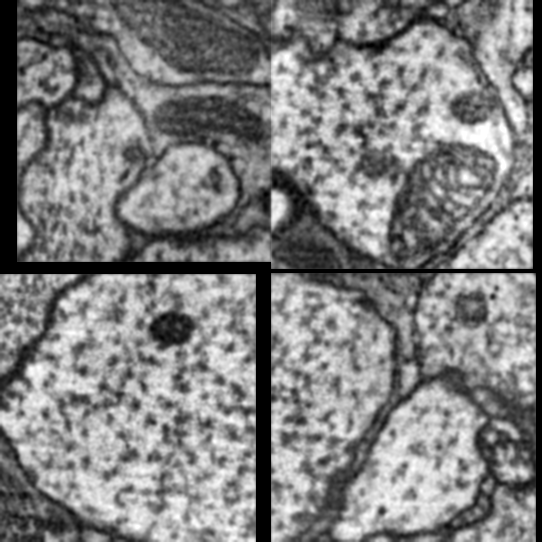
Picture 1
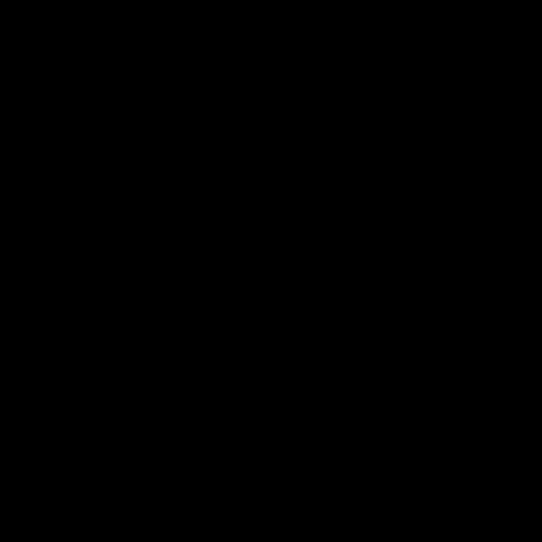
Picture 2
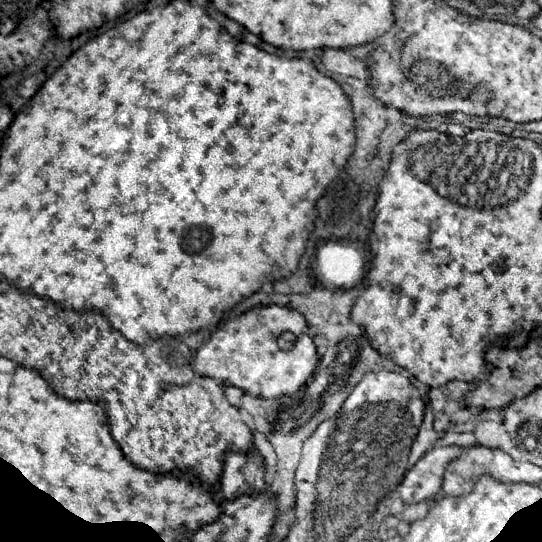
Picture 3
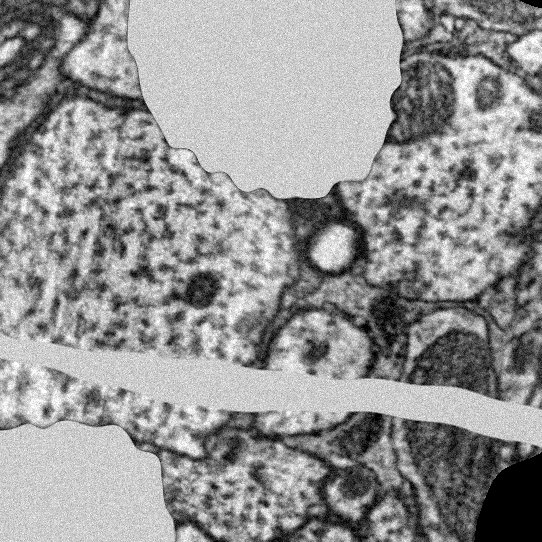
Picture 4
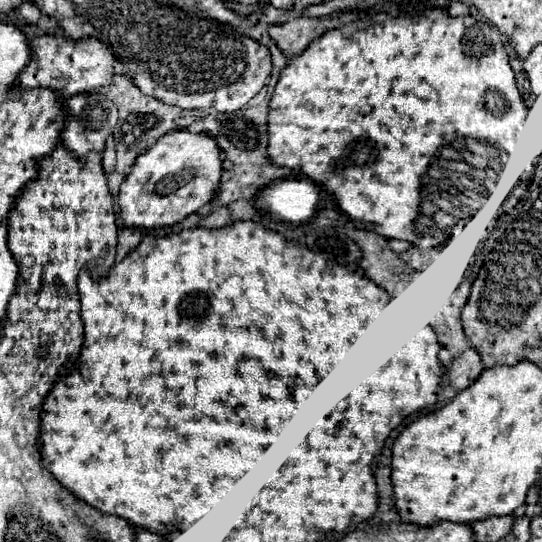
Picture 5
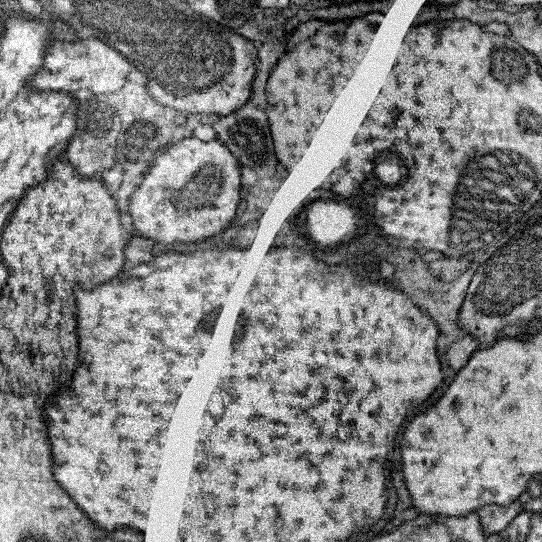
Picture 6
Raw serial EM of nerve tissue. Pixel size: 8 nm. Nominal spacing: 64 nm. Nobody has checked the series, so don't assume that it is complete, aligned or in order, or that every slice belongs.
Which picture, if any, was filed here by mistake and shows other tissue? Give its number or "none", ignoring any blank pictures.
none

